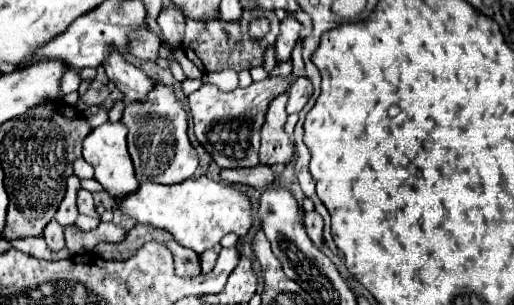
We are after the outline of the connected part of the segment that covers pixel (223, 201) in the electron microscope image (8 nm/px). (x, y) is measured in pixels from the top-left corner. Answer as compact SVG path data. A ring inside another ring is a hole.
M208 177L188 179L180 185L158 185L144 181L134 193L120 197L116 205L124 217L134 219L138 225L152 225L172 233L180 245L194 249L198 255L220 243L226 233L244 237L252 225L248 197L238 189Z

